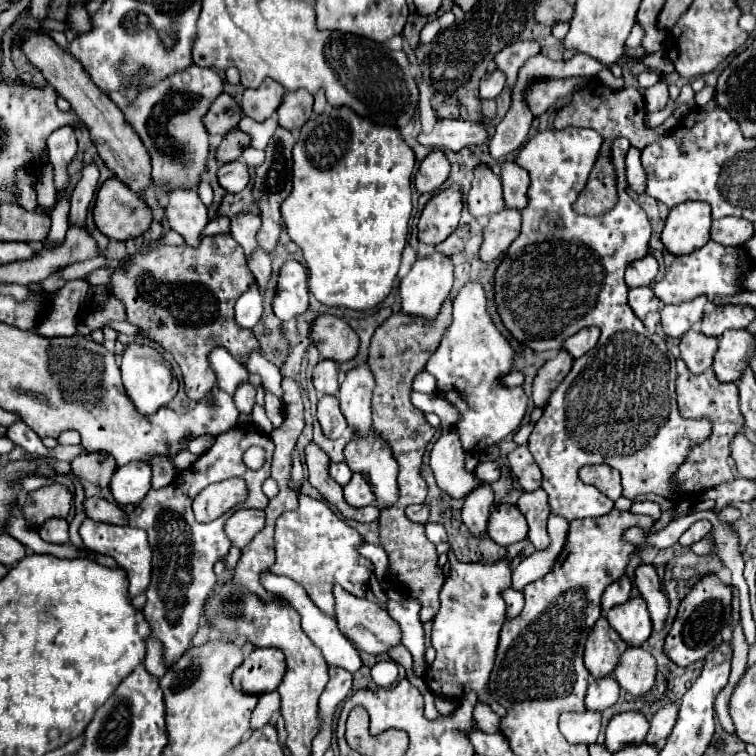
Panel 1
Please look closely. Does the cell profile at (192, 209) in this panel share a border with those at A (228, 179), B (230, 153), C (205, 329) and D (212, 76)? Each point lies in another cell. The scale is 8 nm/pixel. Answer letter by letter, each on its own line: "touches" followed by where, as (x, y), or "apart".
A: apart
B: apart
C: touches (196, 245)
D: touches (183, 185)

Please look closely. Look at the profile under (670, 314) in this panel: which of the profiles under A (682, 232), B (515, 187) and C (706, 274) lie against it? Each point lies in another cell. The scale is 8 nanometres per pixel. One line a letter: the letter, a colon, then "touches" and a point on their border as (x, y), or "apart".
A: apart
B: apart
C: touches (690, 299)

